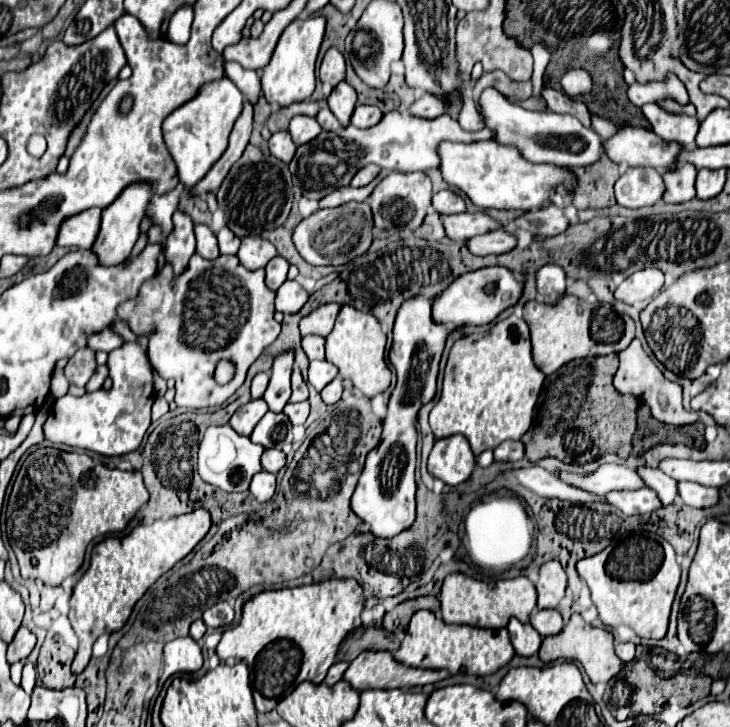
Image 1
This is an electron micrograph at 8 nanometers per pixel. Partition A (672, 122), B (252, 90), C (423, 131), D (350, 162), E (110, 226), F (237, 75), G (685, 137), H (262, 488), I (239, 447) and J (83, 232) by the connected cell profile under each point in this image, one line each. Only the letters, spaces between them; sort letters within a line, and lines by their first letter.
A G
B F
C D
E
H
I
J

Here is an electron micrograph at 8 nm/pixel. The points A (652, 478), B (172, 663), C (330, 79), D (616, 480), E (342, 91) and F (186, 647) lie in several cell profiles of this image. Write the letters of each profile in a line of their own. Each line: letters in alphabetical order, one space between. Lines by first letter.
A
B F
C
D
E

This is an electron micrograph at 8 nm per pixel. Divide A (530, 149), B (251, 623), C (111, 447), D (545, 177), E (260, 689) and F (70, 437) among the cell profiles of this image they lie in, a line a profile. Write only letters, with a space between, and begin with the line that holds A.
A
B E
C F
D

